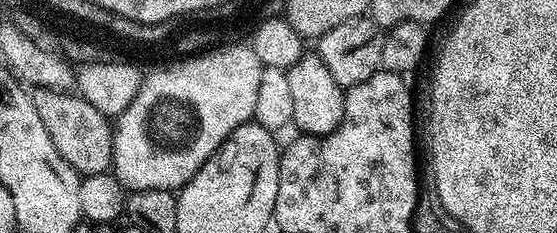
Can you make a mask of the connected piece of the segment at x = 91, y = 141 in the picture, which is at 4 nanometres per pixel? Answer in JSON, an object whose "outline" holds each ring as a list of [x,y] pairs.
{"outline":[[[36,87],[31,92],[31,101],[37,114],[41,114],[41,122],[45,122],[45,130],[49,130],[49,138],[53,138],[53,146],[57,146],[57,154],[61,154],[61,158],[65,158],[65,162],[69,162],[80,177],[92,176],[111,168],[113,124],[101,114],[101,110],[97,110],[97,106],[78,94],[47,87]]]}

